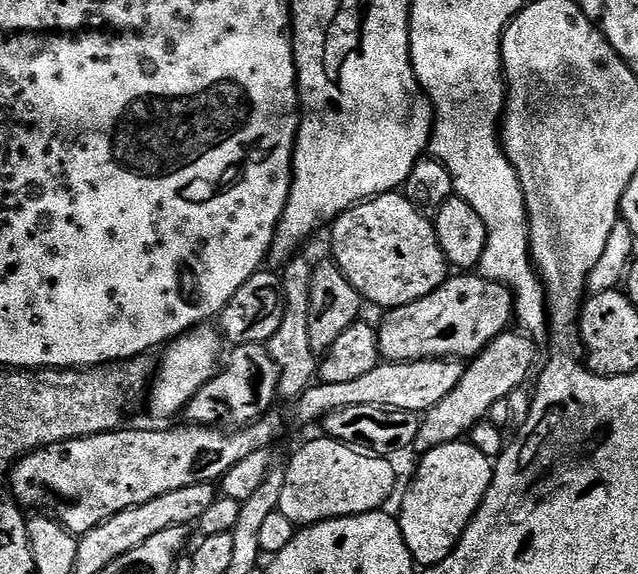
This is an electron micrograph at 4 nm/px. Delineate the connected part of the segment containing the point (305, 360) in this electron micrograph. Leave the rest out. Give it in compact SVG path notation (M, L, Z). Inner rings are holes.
M302 255L292 258L284 266L285 273L280 274L281 293L285 296L283 323L279 331L267 343L273 368L277 375L277 392L282 398L296 399L309 390L319 373L319 357L311 347L311 327L309 326L309 308L311 307L311 279L314 266Z

